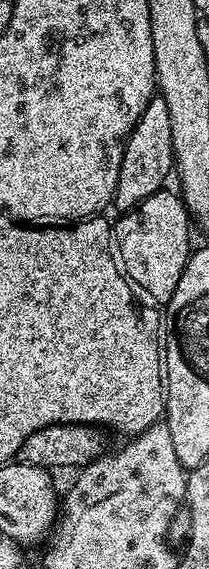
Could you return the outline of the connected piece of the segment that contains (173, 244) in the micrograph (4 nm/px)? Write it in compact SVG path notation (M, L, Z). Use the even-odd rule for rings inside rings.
M164 190L145 198L130 212L122 213L113 224L113 240L117 245L119 267L136 300L147 310L162 309L173 298L177 282L193 251L193 221L178 191Z

